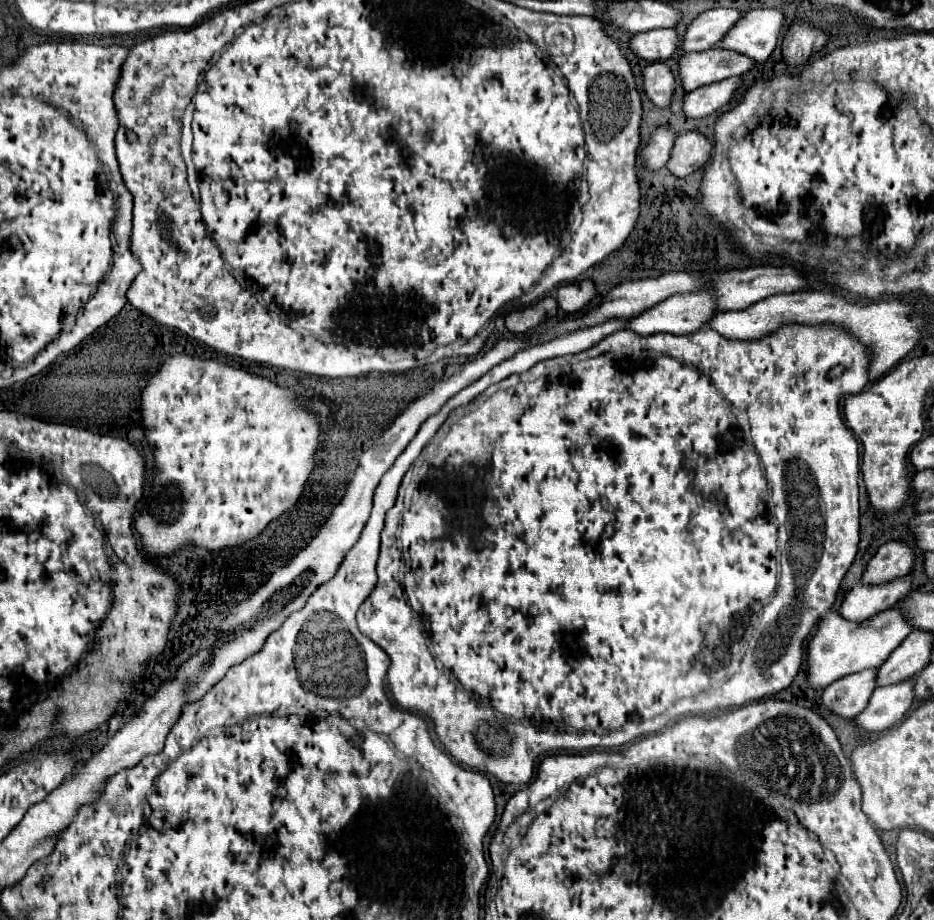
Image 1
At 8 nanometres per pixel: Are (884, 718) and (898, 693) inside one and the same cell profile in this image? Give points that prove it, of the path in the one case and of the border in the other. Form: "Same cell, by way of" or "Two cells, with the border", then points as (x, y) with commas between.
Same cell, by way of (889, 704)

